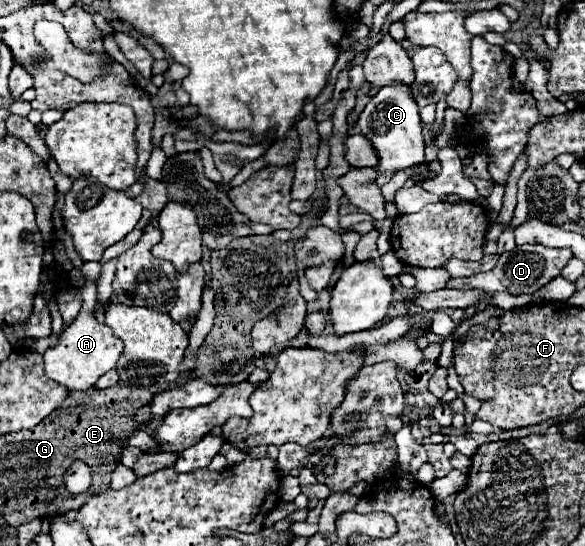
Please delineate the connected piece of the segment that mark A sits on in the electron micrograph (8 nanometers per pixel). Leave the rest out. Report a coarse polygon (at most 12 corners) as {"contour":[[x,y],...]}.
{"contour":[[86,281],[78,317],[44,351],[46,377],[90,389],[124,347],[94,317]]}

